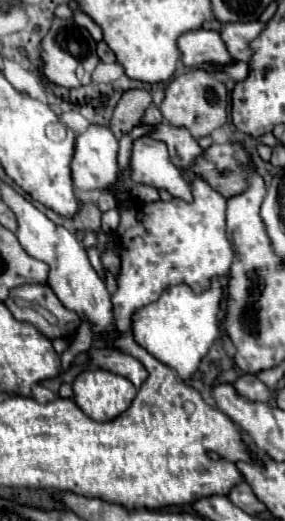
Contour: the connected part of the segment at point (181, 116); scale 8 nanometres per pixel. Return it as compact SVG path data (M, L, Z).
M195 69L171 79L165 99L161 103L161 115L171 125L183 125L195 139L209 135L213 129L221 127L227 121L227 89L205 69Z

